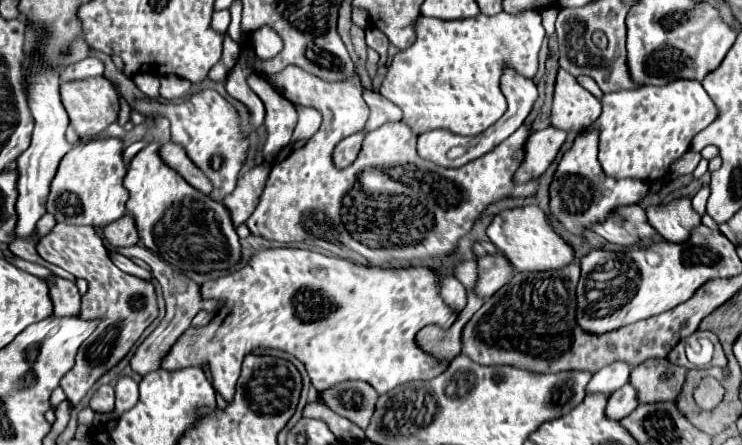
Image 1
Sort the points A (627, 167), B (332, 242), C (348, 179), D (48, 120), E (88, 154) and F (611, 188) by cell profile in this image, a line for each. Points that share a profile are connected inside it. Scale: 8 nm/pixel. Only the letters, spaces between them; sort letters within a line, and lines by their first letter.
A
B C
D
E
F

